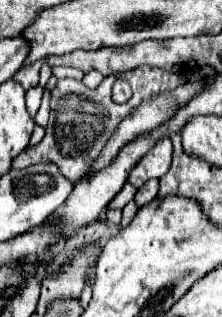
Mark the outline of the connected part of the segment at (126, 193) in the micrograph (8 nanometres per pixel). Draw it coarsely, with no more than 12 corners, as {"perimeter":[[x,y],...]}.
{"perimeter":[[125,183],[121,193],[111,201],[109,207],[123,209],[133,201],[135,189],[131,183]]}

